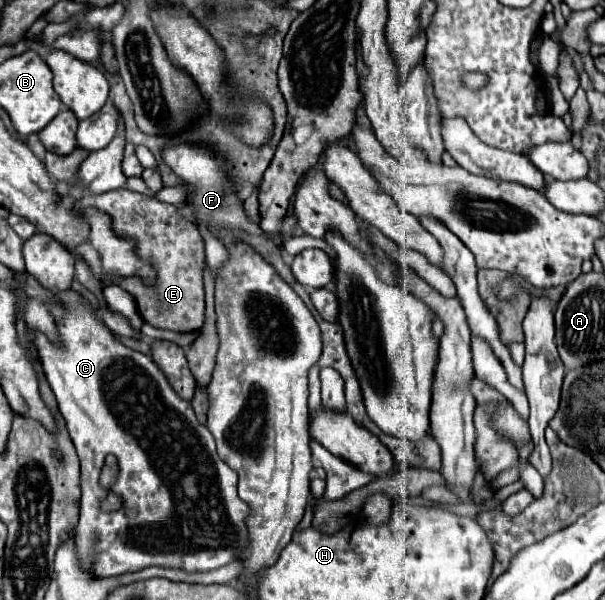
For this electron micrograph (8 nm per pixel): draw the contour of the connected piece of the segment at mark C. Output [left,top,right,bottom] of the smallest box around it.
[33,289,251,577]

